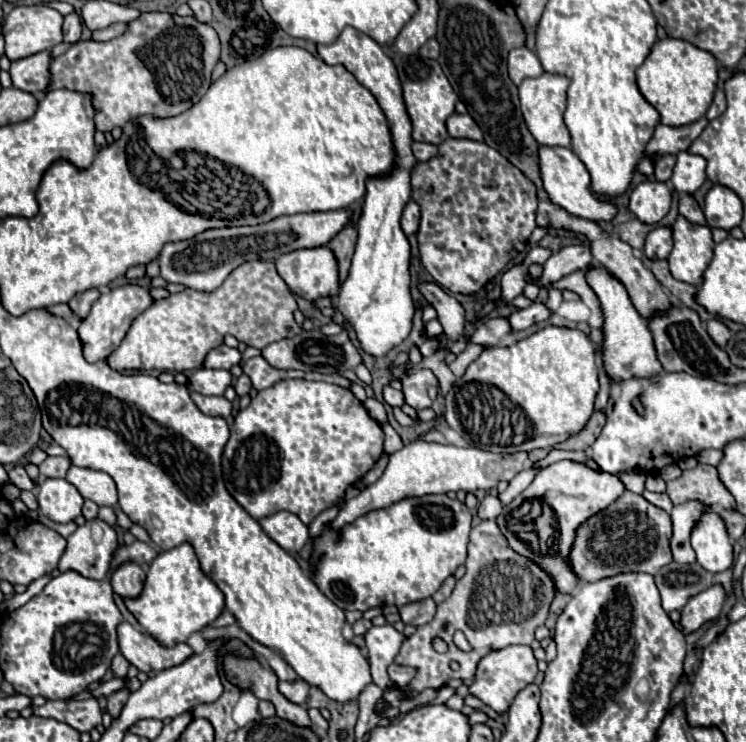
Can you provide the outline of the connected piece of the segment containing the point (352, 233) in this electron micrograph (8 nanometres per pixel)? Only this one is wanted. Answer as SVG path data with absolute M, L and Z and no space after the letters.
M350 223L346 229L342 229L332 241L330 241L330 249L336 255L338 261L338 269L340 269L340 285L344 283L348 271L350 271L350 259L354 255L354 247L356 247L356 229L354 223Z

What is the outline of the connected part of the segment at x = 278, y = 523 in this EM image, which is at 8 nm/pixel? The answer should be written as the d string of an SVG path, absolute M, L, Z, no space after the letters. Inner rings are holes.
M278 511L270 517L260 519L258 523L268 533L268 537L272 537L282 549L290 553L298 553L308 541L308 527L294 513Z

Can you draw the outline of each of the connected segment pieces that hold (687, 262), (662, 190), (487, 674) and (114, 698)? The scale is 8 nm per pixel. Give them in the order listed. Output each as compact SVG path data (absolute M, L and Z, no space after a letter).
M678 215L672 223L674 249L668 257L670 271L676 279L700 285L702 273L712 259L712 231L706 225L694 225L686 217Z
M644 181L630 193L630 211L638 221L656 225L670 209L670 189L660 181Z
M510 645L506 649L492 651L478 663L478 671L476 671L474 683L470 685L470 693L476 695L486 705L490 705L498 715L504 715L504 713L508 713L510 703L516 697L516 693L522 687L530 685L534 681L536 673L538 673L538 665L536 665L536 657L534 657L532 649L528 645Z
M122 689L122 691L118 691L118 693L114 693L114 695L110 695L108 697L108 713L112 715L112 719L118 719L118 715L120 715L120 711L122 711L122 707L126 705L126 699L128 699L128 689Z

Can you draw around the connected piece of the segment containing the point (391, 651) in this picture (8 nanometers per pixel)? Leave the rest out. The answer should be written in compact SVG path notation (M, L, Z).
M382 625L382 627L372 627L364 635L364 639L366 639L366 649L368 649L372 681L382 689L392 687L386 667L394 661L394 657L400 651L400 645L406 637L402 633L398 633L392 625Z

